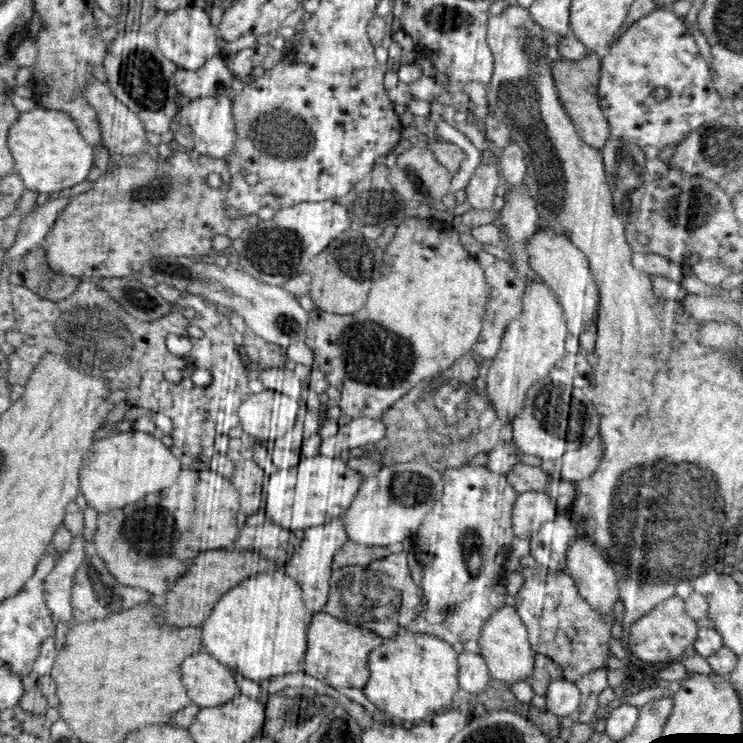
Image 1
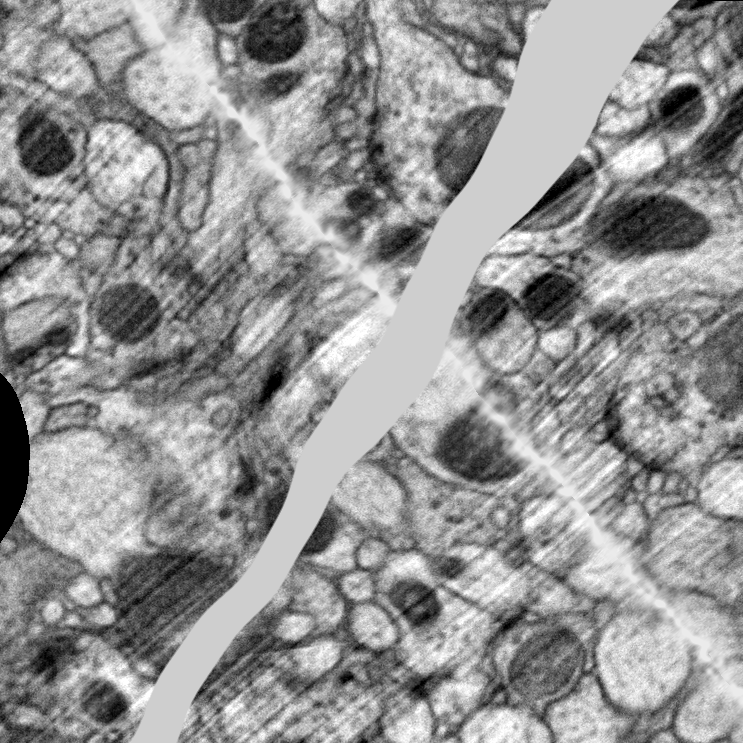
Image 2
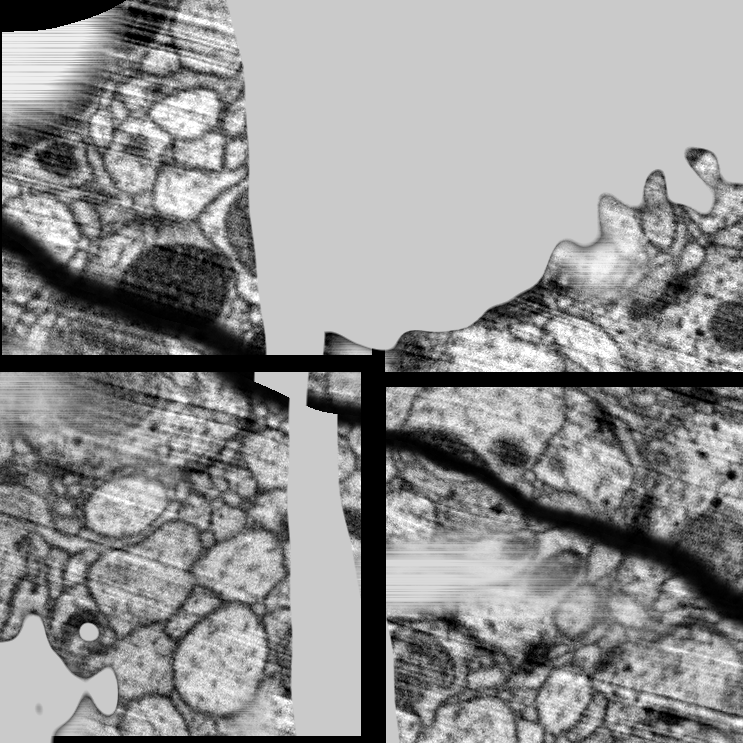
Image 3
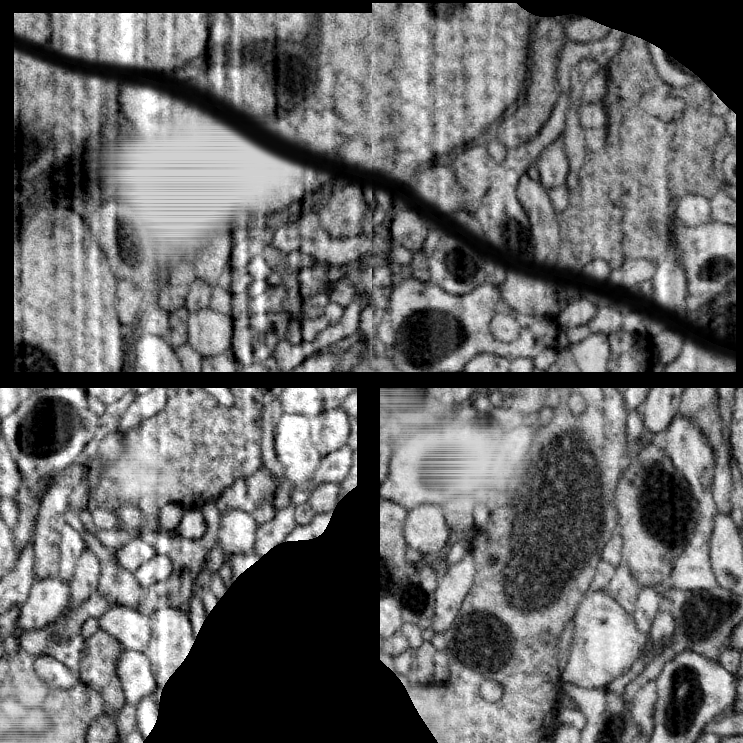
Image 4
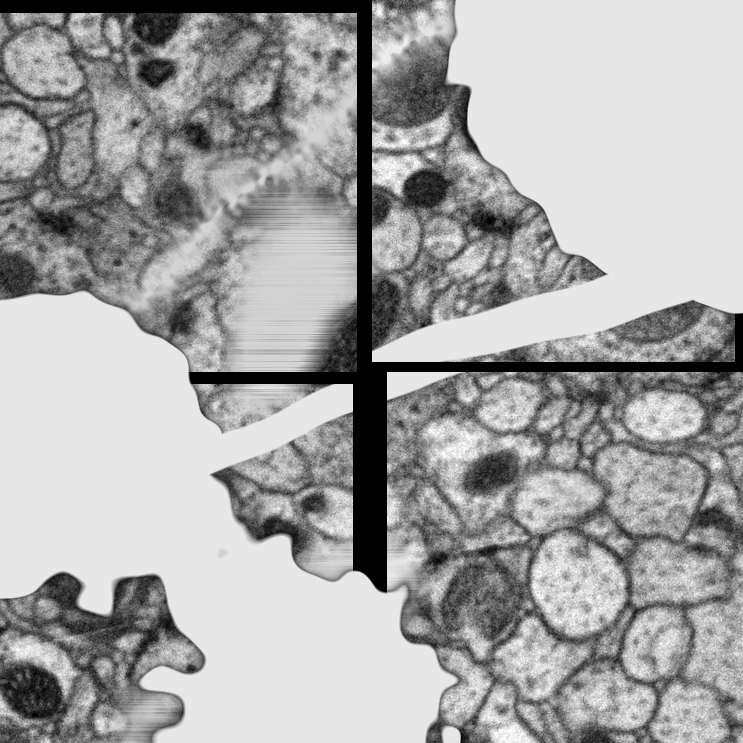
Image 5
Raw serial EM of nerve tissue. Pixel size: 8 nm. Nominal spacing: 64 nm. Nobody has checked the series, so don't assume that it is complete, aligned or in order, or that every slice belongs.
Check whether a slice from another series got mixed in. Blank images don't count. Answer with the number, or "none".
4

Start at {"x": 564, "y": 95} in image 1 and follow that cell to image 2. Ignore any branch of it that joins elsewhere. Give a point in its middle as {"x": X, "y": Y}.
{"x": 198, "y": 158}

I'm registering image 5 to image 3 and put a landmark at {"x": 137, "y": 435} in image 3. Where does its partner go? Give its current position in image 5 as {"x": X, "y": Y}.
{"x": 626, "y": 347}

